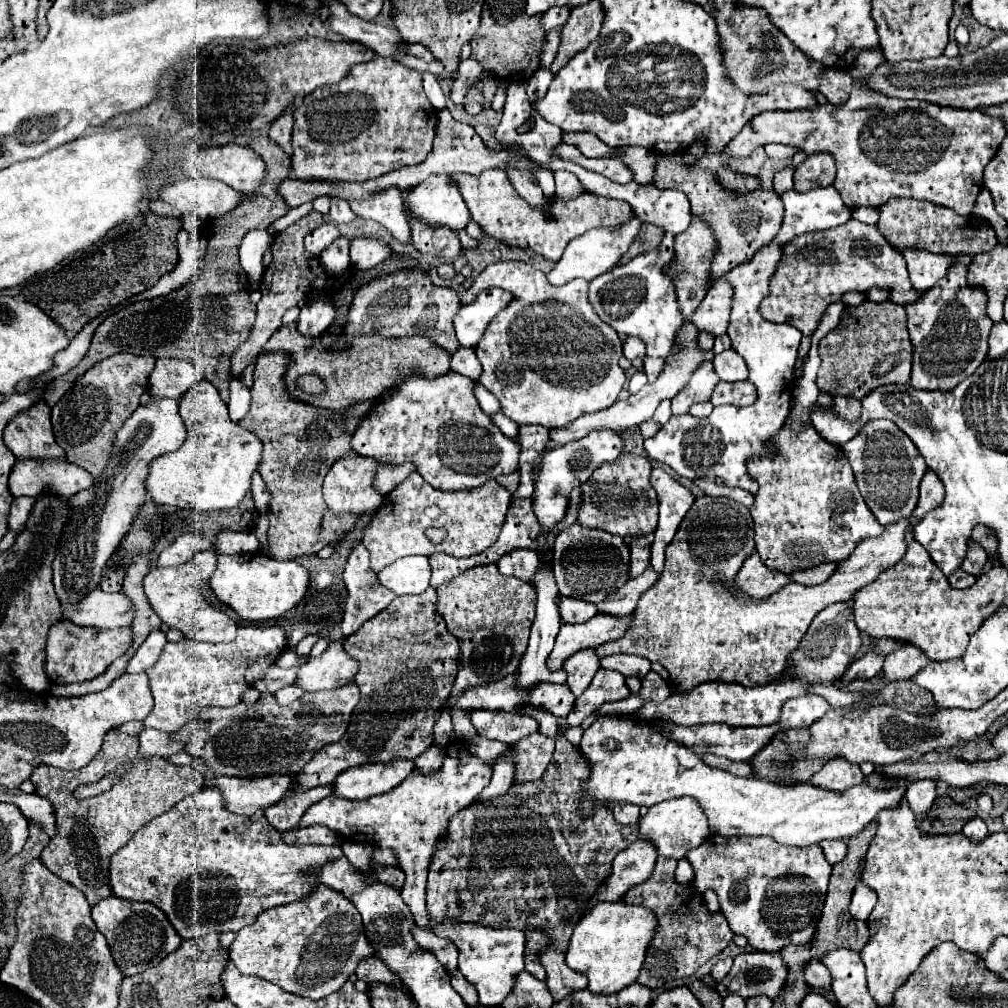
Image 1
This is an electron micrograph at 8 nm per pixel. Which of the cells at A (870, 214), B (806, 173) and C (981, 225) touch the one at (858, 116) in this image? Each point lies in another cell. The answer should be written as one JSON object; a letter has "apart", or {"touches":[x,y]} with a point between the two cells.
{"A":{"touches":[866,206]},"B":{"touches":[826,152]},"C":{"touches":[926,200]}}

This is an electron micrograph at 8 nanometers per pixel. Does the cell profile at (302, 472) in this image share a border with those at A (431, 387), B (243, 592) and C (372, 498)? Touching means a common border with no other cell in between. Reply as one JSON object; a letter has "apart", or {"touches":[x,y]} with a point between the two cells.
{"A":{"touches":[360,423]},"B":{"touches":[275,558]},"C":{"touches":[322,490]}}

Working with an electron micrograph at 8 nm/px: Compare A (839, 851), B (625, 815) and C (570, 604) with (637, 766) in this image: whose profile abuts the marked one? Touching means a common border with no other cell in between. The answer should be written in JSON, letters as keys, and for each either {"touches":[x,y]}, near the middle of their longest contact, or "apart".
{"A":{"touches":[832,839]},"B":{"touches":[627,803]},"C":"apart"}

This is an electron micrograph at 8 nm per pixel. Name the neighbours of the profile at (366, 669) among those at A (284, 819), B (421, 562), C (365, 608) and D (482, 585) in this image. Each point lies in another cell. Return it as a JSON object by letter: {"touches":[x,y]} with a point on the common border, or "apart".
{"A":{"touches":[306,789]},"B":{"touches":[412,594]},"C":{"touches":[370,618]},"D":{"touches":[456,638]}}

